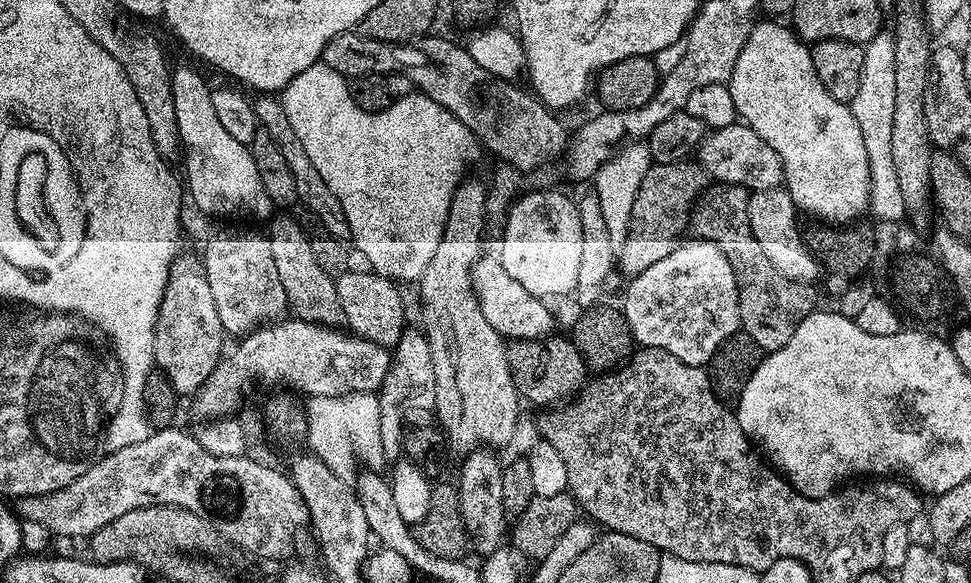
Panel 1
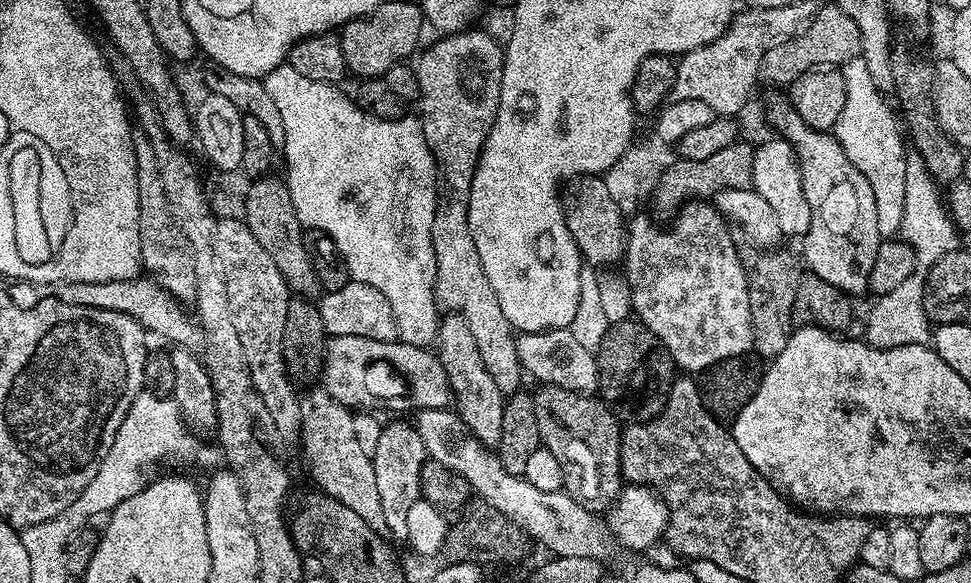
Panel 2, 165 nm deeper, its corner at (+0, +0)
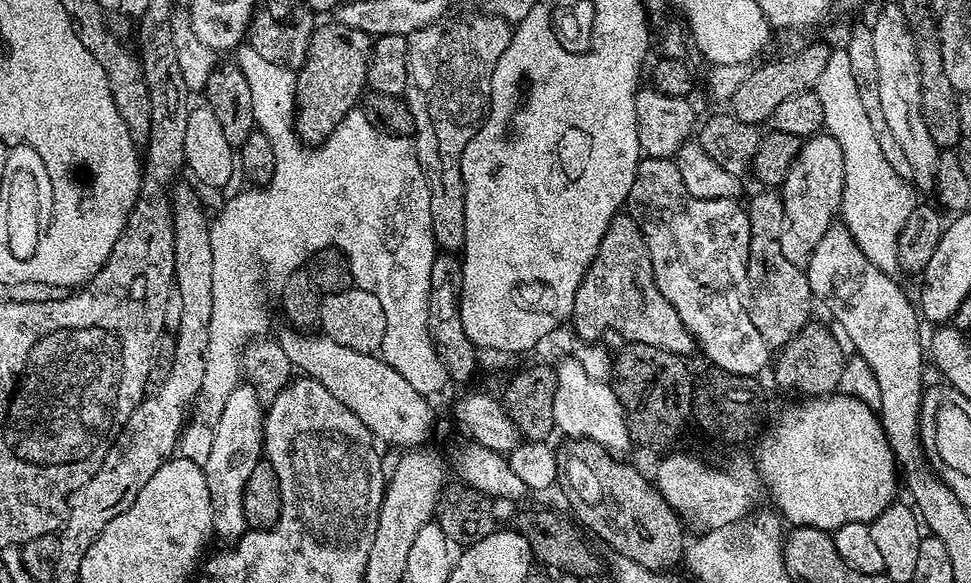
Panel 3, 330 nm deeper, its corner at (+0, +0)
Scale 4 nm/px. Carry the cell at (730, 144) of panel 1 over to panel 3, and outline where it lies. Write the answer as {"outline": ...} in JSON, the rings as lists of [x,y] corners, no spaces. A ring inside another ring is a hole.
{"outline":[[[817,134],[807,137],[800,145],[800,152],[790,166],[782,187],[779,189],[784,199],[784,219],[790,230],[785,230],[780,241],[782,254],[794,266],[804,268],[814,254],[822,234],[831,228],[840,212],[840,202],[844,199],[844,159],[842,146],[833,136]]]}

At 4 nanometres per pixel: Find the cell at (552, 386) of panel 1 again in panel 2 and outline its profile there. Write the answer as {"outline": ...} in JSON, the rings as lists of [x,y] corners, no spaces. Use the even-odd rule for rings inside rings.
{"outline":[[[546,384],[537,389],[532,396],[532,401],[534,402],[534,418],[538,418],[540,443],[543,447],[548,448],[550,454],[554,454],[554,458],[558,458],[561,464],[567,466],[564,470],[567,491],[585,506],[600,504],[603,500],[605,502],[615,500],[622,487],[620,475],[622,424],[616,413],[604,403],[603,399],[592,394],[566,390],[553,384]]]}

